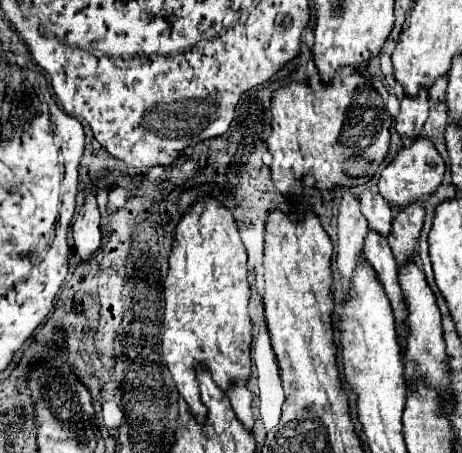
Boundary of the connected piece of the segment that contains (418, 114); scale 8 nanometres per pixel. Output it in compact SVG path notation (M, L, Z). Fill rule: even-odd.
M420 90L418 96L402 98L400 114L396 118L396 130L402 138L416 140L422 134L422 126L428 116L428 92Z

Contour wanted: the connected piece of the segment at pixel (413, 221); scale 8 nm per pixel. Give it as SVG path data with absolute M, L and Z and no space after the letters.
M408 204L406 208L396 212L392 222L392 232L388 236L388 244L394 252L396 264L404 264L414 256L420 240L420 230L424 222L424 206L422 204Z

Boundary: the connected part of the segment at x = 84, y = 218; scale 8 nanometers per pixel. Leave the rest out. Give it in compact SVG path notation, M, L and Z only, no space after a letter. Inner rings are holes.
M90 192L84 210L80 210L76 222L72 224L72 234L74 234L74 246L76 246L76 254L82 260L88 260L94 256L94 252L100 248L100 228L98 228L98 206L96 206L96 196L94 192Z

